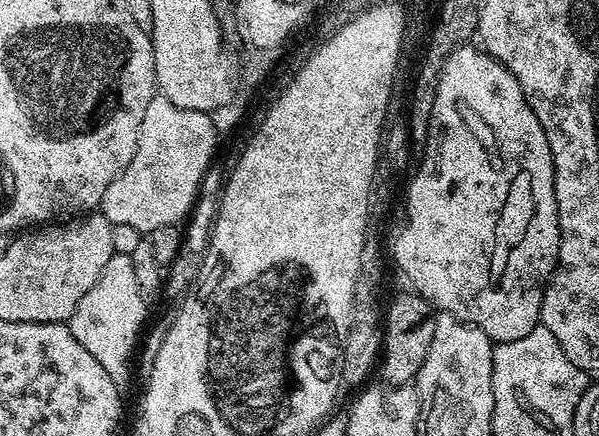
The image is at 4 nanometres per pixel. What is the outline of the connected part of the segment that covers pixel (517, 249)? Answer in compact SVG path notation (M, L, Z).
M464 45L455 48L455 50L443 60L443 67L439 70L439 80L435 86L433 109L431 110L429 121L427 122L425 138L427 138L427 148L423 151L423 164L416 169L415 176L412 177L411 184L407 187L407 220L404 221L403 227L400 226L398 228L393 263L395 261L396 265L411 278L412 284L410 283L410 286L414 288L422 299L426 299L436 312L452 315L461 321L472 323L474 327L480 327L484 333L491 338L492 344L504 343L505 341L517 341L517 337L525 337L525 333L529 333L534 327L540 326L539 306L543 300L543 291L547 288L547 283L551 280L551 274L555 271L555 263L559 259L559 214L557 213L557 205L555 204L555 170L553 169L553 161L551 160L549 141L545 137L545 129L541 129L541 121L537 121L533 109L529 109L529 101L525 101L525 93L521 93L521 85L517 85L517 77L513 77L511 70L505 65L501 65L492 55L488 55L486 51L480 49L478 46Z

